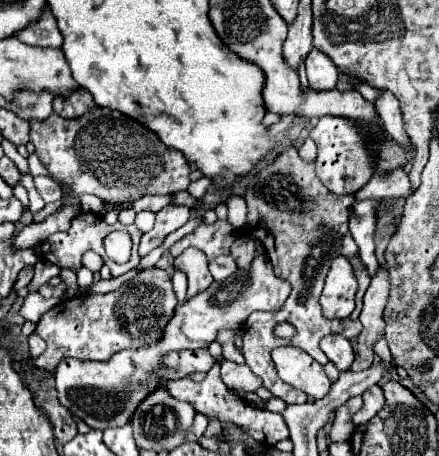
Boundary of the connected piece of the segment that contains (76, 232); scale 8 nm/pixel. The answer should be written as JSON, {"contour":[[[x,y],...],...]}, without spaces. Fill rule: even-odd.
{"contour":[[[79,213],[73,221],[71,221],[71,229],[69,231],[65,231],[65,233],[55,233],[55,235],[51,235],[49,239],[47,239],[47,245],[49,245],[49,255],[43,255],[43,259],[45,261],[49,261],[49,263],[55,263],[55,265],[59,265],[59,267],[67,267],[67,269],[73,269],[73,271],[79,271],[81,269],[81,257],[83,257],[83,253],[85,251],[95,251],[95,253],[99,253],[101,257],[103,257],[103,261],[105,261],[105,265],[111,269],[111,275],[123,275],[123,273],[127,273],[129,269],[133,269],[135,265],[139,265],[139,253],[137,253],[137,247],[139,247],[139,241],[141,241],[141,231],[135,227],[135,225],[121,225],[121,223],[115,223],[115,225],[107,225],[99,215],[95,215],[95,213]],[[117,229],[121,229],[121,231],[127,231],[127,233],[131,233],[131,237],[133,237],[133,253],[131,253],[131,259],[129,259],[129,263],[127,265],[117,265],[117,263],[113,263],[107,255],[105,255],[105,249],[103,249],[103,239],[105,239],[105,235],[109,235],[111,231],[117,231]]]}

